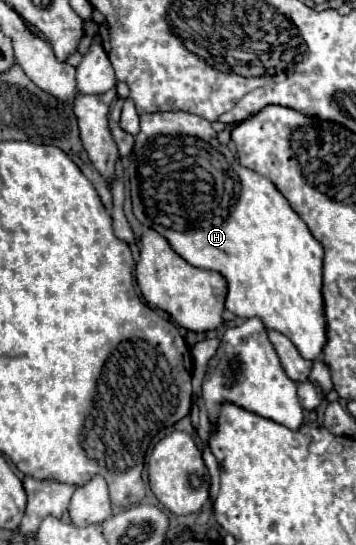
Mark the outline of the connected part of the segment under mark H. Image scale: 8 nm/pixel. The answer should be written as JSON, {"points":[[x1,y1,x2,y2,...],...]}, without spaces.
{"points":[[181,110,141,114,141,130,135,136,127,174,135,218,165,236,171,248,189,264,223,274,229,286,225,300,229,312,239,318,259,316,267,328,285,334,303,358,317,360,321,356,325,344,321,296,323,246,269,178,235,160,233,152,217,140,217,132,209,120]]}

